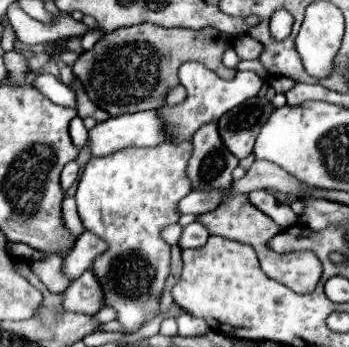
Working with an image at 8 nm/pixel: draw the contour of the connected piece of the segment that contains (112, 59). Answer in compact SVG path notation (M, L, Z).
M154 23L120 27L106 33L90 51L84 51L74 63L74 75L82 83L86 95L112 117L158 109L166 103L168 89L178 85L178 67L186 61L206 63L222 75L222 55L230 47L232 37L216 29L166 29Z

